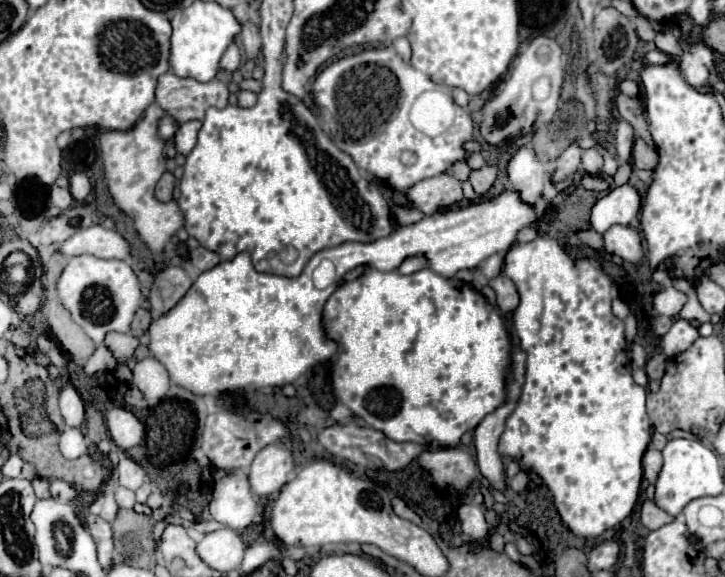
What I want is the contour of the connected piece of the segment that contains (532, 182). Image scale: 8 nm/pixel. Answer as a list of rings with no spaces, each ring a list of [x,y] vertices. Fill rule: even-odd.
[[[529,145],[519,147],[507,161],[507,177],[513,189],[525,197],[525,201],[537,201],[547,185],[549,167],[537,159]]]

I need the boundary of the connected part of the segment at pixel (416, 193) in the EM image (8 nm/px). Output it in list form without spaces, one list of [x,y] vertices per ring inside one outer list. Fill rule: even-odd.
[[[441,173],[431,179],[423,179],[407,191],[407,199],[413,207],[425,215],[437,213],[463,199],[461,183],[451,173]]]

